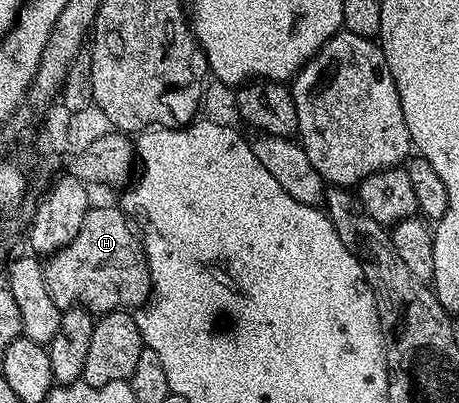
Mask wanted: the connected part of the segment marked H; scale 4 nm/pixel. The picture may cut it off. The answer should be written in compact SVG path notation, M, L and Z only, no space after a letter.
M90 206L75 239L63 249L48 256L43 263L45 284L51 293L51 301L55 301L57 307L68 309L78 306L94 313L104 313L118 309L137 309L150 298L153 282L145 260L145 249L134 224L132 227L129 223L132 223L130 216L126 215L120 206Z

